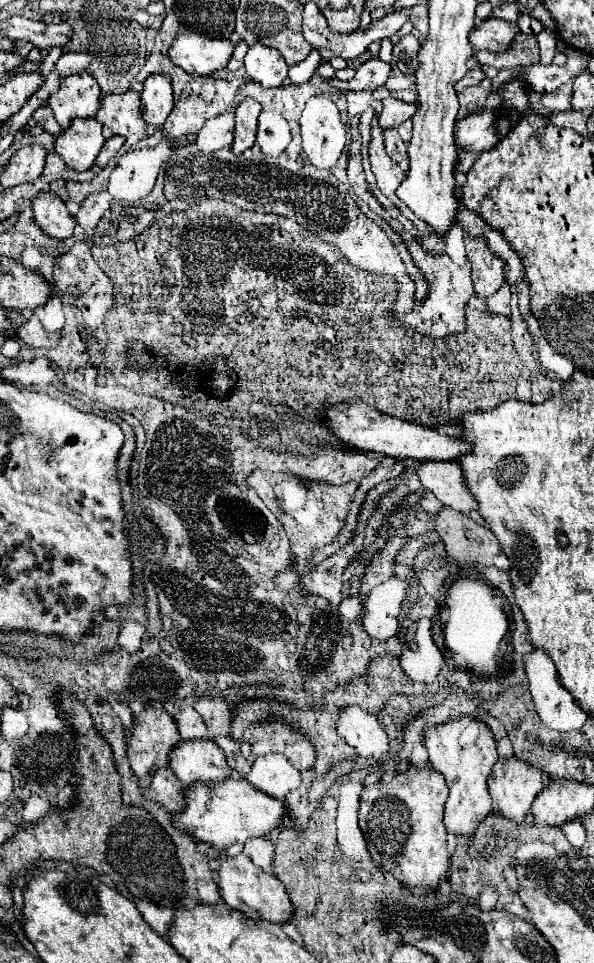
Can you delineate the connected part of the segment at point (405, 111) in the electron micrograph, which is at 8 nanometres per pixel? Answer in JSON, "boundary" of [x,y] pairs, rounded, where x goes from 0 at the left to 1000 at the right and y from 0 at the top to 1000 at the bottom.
{"boundary":[[[648,102],[645,104],[645,114],[635,120],[635,127],[645,135],[652,133],[668,133],[678,125],[692,123],[699,118],[702,110],[699,108],[682,108],[668,102]]]}

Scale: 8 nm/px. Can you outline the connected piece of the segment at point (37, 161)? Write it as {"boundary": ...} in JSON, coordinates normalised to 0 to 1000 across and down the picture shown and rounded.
{"boundary":[[[39,152],[32,154],[19,166],[12,168],[5,181],[2,181],[2,191],[5,195],[22,195],[39,189],[59,187],[72,174],[76,174],[76,154],[66,152]]]}

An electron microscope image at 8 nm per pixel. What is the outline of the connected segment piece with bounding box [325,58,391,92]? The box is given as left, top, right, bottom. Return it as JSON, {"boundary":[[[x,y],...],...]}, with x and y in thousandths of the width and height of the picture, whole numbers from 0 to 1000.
{"boundary":[[[631,60],[631,62],[621,62],[608,69],[608,77],[598,77],[598,81],[591,83],[574,84],[562,82],[547,82],[547,84],[577,96],[628,96],[631,91],[645,89],[652,79],[655,79],[655,73],[658,69],[648,66],[645,62]]]}

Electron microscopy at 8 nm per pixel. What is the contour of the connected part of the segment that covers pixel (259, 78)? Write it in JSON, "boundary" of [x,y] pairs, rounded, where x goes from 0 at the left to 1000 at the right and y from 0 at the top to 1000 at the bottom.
{"boundary":[[[426,46],[412,58],[412,71],[419,81],[446,91],[473,89],[483,81],[483,64],[460,50],[443,50],[443,46]]]}

